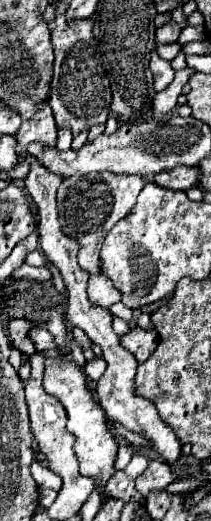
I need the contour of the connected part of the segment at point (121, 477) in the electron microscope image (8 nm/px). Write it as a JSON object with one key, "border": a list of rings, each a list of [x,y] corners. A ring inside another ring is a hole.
{"border":[[[122,470],[116,471],[108,480],[105,490],[113,498],[121,499],[126,503],[139,502],[142,497],[135,487],[135,480]]]}

